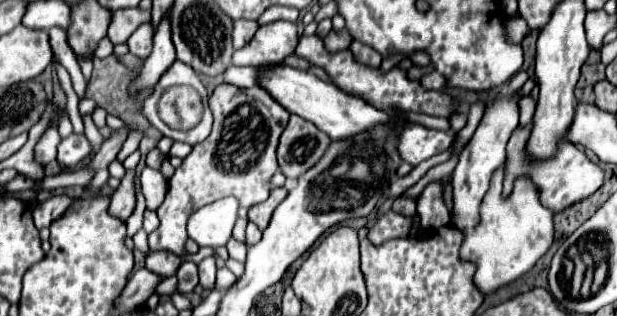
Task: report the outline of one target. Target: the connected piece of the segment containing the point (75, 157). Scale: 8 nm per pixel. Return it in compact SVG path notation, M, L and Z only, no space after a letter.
M75 133L65 139L65 149L67 151L59 151L59 147L57 147L57 163L61 167L73 167L91 153L91 145L89 145L87 137L75 135Z

